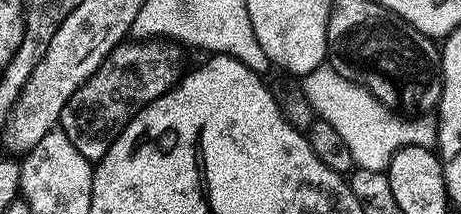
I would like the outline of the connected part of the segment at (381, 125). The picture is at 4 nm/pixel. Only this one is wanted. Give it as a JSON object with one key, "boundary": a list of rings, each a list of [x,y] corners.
{"boundary":[[[322,65],[308,71],[300,80],[307,101],[311,101],[316,118],[327,121],[327,125],[343,136],[343,142],[350,147],[354,164],[363,170],[384,172],[391,157],[407,145],[419,145],[430,149],[437,146],[437,125],[429,117],[406,117],[394,113],[381,104],[367,89],[347,81],[335,69]]]}

